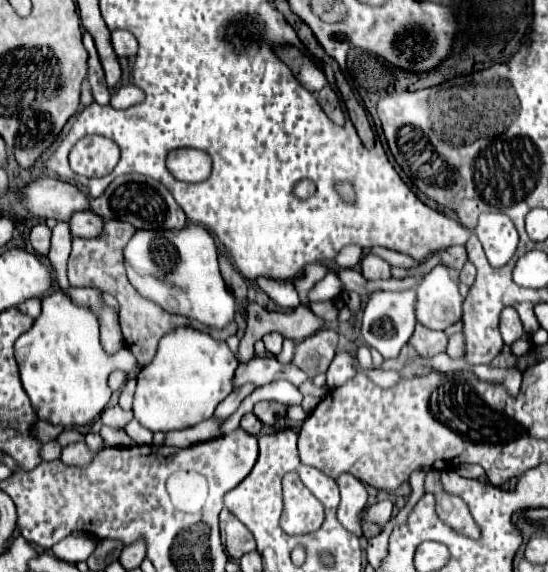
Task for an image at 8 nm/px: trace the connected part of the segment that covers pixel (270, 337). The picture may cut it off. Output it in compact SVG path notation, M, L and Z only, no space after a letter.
M270 332L270 334L266 334L264 338L264 346L266 346L266 350L270 352L270 354L280 354L280 350L282 350L282 342L284 342L284 336L282 334L278 334L278 332Z

